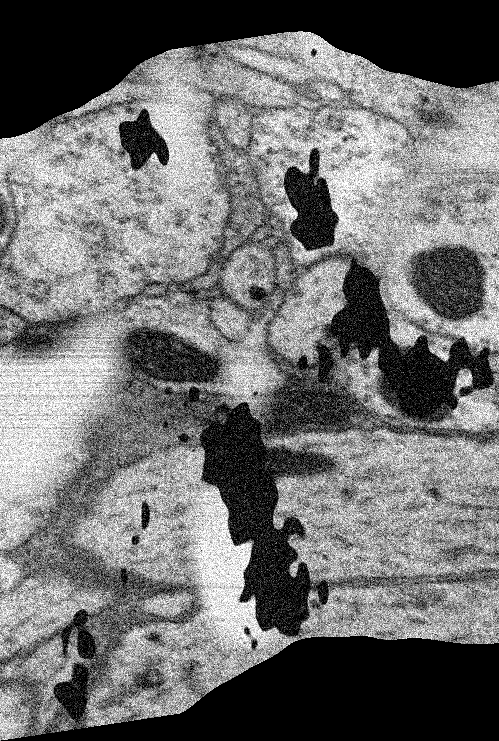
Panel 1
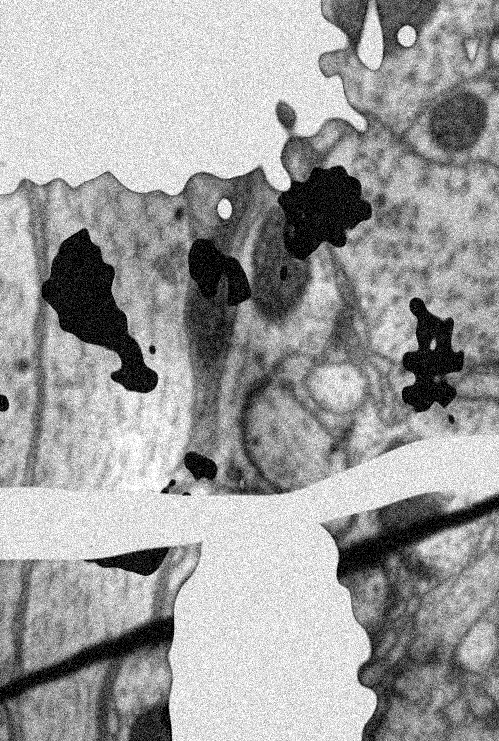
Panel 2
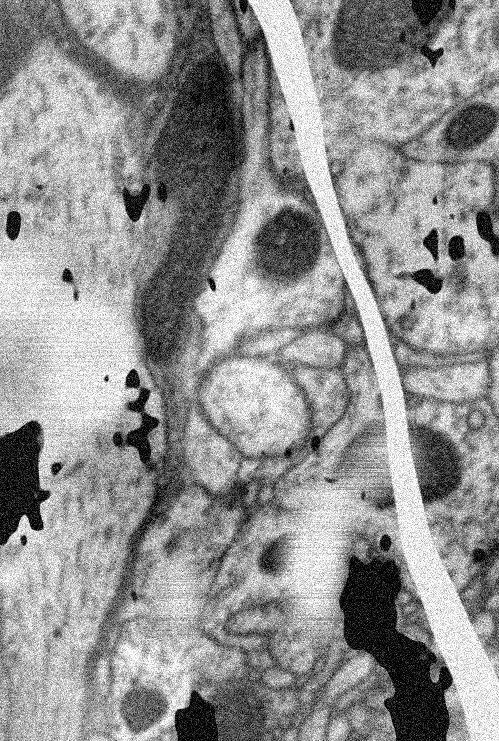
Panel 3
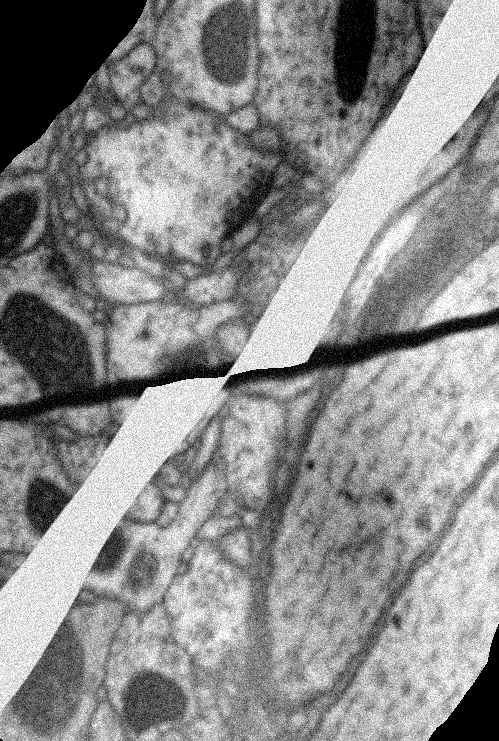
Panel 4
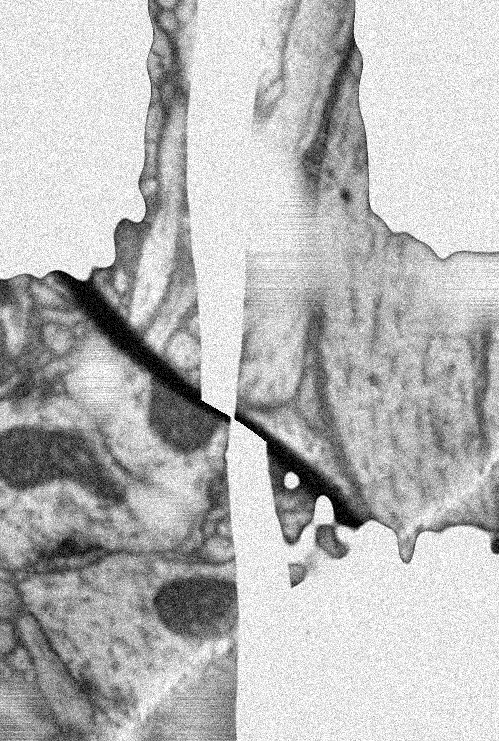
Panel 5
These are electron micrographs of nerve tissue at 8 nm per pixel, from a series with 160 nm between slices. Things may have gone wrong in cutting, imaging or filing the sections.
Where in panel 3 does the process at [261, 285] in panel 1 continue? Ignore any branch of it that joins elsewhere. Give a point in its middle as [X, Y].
[320, 349]

